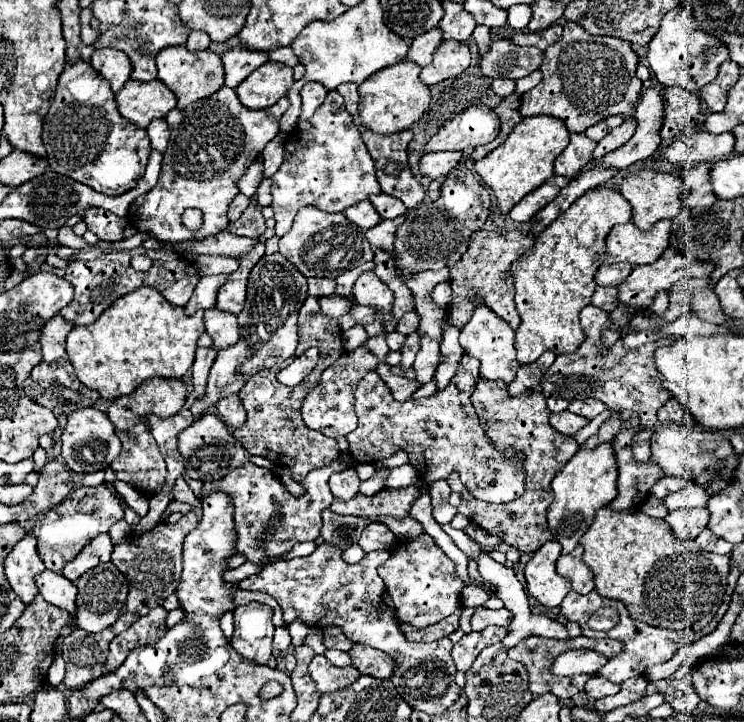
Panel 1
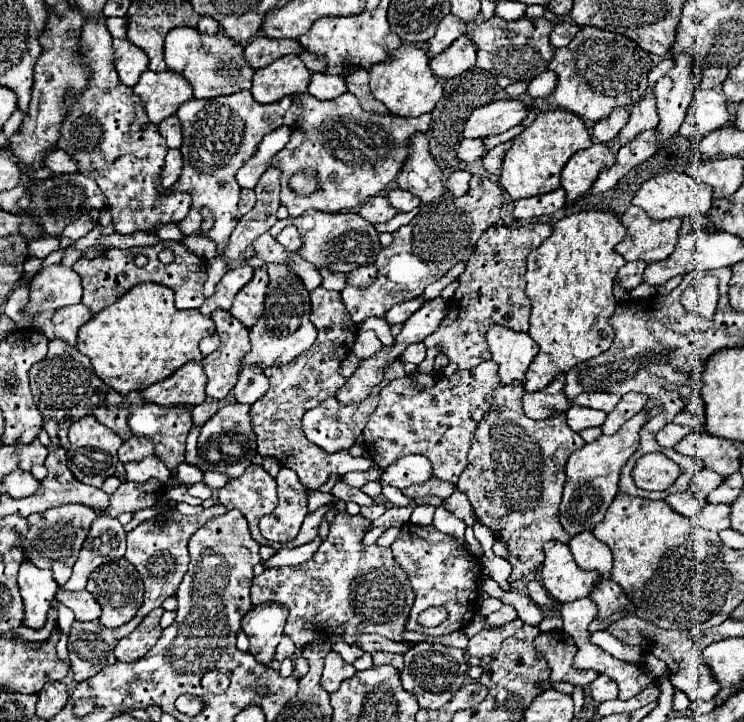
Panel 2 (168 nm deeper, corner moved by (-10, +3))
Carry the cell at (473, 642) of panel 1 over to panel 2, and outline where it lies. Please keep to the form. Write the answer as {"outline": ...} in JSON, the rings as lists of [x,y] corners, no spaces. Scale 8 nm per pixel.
{"outline":[[[518,618],[518,620],[508,622],[508,624],[504,624],[504,626],[500,626],[500,628],[494,628],[494,630],[482,630],[482,632],[476,634],[474,638],[470,638],[468,648],[466,648],[468,656],[478,656],[478,658],[482,658],[482,656],[490,656],[490,654],[498,652],[500,646],[502,646],[502,642],[504,642],[508,636],[512,636],[514,630],[518,630],[520,626],[522,626],[522,620]]]}

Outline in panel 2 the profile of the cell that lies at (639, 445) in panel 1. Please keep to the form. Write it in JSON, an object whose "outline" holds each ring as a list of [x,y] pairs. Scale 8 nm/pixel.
{"outline":[[[668,424],[658,432],[658,444],[660,446],[674,446],[676,442],[680,442],[680,438],[684,438],[686,434],[694,432],[692,426],[678,426],[678,424]]]}

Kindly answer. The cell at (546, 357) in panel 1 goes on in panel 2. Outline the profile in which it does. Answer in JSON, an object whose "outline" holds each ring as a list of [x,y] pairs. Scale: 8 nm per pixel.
{"outline":[[[558,376],[550,386],[544,390],[538,390],[534,394],[524,394],[522,398],[524,414],[528,414],[534,420],[548,418],[554,412],[566,412],[572,402],[564,396],[564,376]]]}

